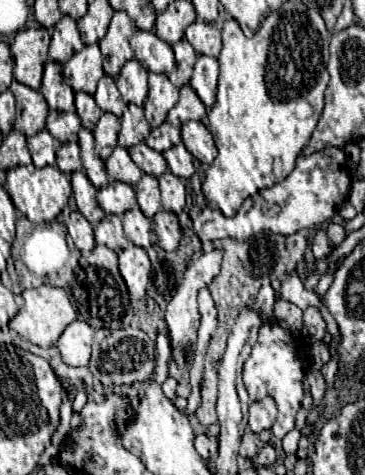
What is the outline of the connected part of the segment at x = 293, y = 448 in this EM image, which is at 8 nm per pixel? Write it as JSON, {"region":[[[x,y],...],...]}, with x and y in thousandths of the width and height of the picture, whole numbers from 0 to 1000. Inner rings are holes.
{"region":[[[814,901],[775,922],[775,947],[781,947],[786,960],[808,960],[814,956],[814,943],[819,943],[814,931],[819,931],[819,922],[825,922],[825,909]]]}

